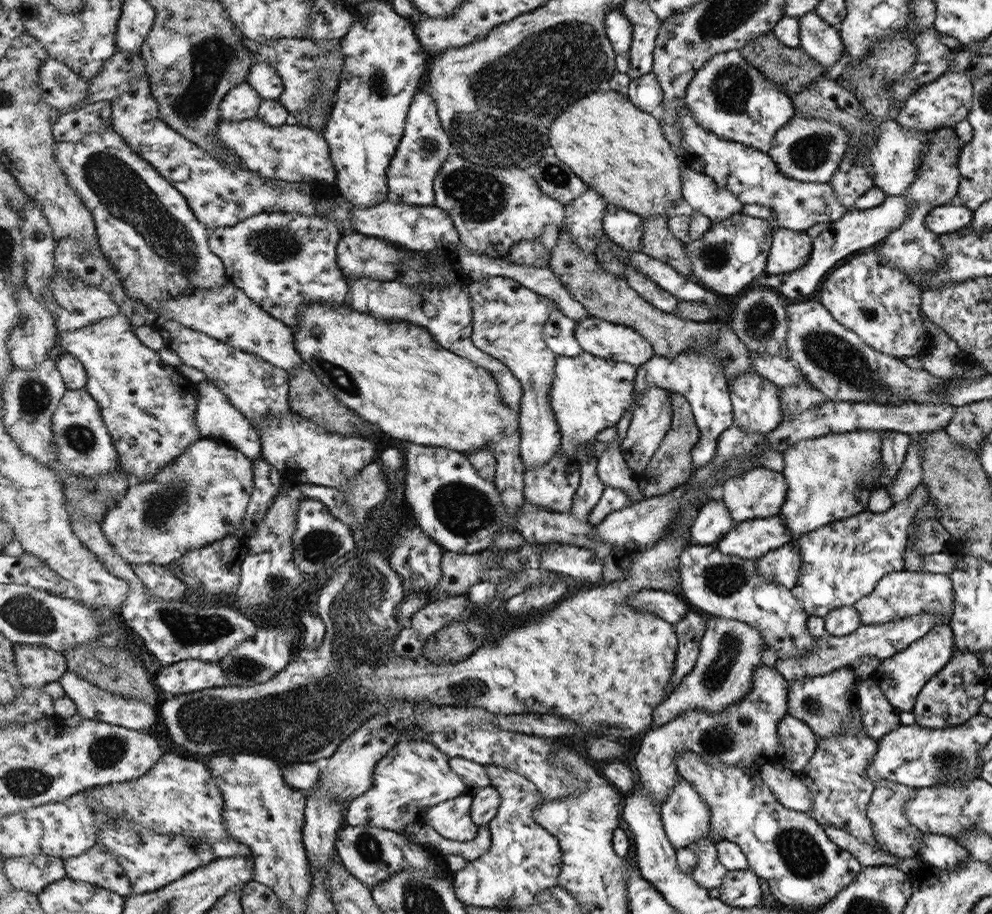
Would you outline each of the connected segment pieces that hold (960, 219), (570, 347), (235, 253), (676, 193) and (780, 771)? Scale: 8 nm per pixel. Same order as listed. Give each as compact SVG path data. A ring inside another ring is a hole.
M960 203L937 206L926 217L925 222L937 235L953 233L966 228L974 218L973 211Z
M556 303L545 326L546 344L557 356L576 358L584 353L584 348L577 342L576 333L577 321L564 316Z
M297 212L260 213L234 226L216 228L210 236L210 247L220 255L230 282L243 291L257 306L263 307L273 318L289 328L301 315L301 309L309 302L325 302L328 306L342 306L348 294L349 284L336 264L336 246L340 241L337 220L330 215L309 215Z
M603 88L578 100L578 104L570 106L570 110L560 114L554 120L554 126L550 126L550 146L578 178L598 191L609 204L633 211L641 215L643 220L657 214L668 215L676 206L676 198L678 202L683 199L683 170L680 170L680 160L661 129L660 120L639 108L625 93Z
M769 761L761 766L760 775L785 807L804 813L812 809L809 788L794 776L793 770L777 766Z

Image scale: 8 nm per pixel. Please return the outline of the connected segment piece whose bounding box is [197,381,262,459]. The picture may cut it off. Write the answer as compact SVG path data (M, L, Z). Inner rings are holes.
M202 381L198 385L201 402L198 405L197 419L202 431L202 439L215 438L219 441L230 442L250 459L262 458L259 433L251 422L235 406L232 406L217 385L210 384L208 381Z

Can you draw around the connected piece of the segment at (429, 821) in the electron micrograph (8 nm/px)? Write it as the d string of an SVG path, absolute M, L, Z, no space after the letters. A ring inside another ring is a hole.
M466 792L457 798L442 802L426 811L422 823L432 827L448 840L470 842L478 836L480 828L470 818L472 794Z

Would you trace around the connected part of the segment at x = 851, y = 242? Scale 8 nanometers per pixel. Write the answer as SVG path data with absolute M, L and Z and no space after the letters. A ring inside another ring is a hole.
M900 195L887 196L885 201L876 208L849 209L842 218L830 223L826 230L813 237L813 250L810 253L809 260L801 269L778 276L766 271L753 282L752 286L762 286L765 289L777 291L787 299L795 298L797 302L803 301L806 296L814 294L820 288L820 284L825 282L826 276L840 264L855 255L872 250L874 246L884 241L890 233L904 225L910 209L912 209L912 206L909 206L909 202Z

